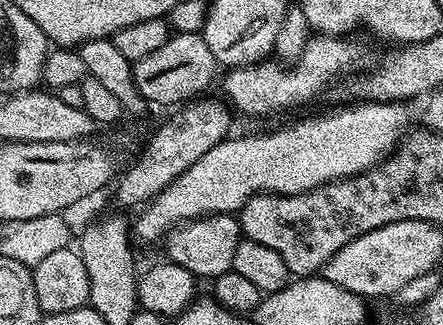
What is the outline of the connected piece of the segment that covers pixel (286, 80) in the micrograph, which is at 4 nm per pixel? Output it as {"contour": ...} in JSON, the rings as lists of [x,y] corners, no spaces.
{"contour":[[[315,35],[307,42],[302,55],[294,63],[280,63],[275,59],[264,59],[258,65],[240,65],[226,70],[227,78],[223,89],[227,92],[226,100],[236,114],[244,113],[247,117],[267,117],[270,113],[279,113],[282,109],[295,109],[298,105],[307,105],[314,97],[319,97],[342,73],[350,74],[363,57],[363,49],[355,42],[354,36],[325,37]]]}

